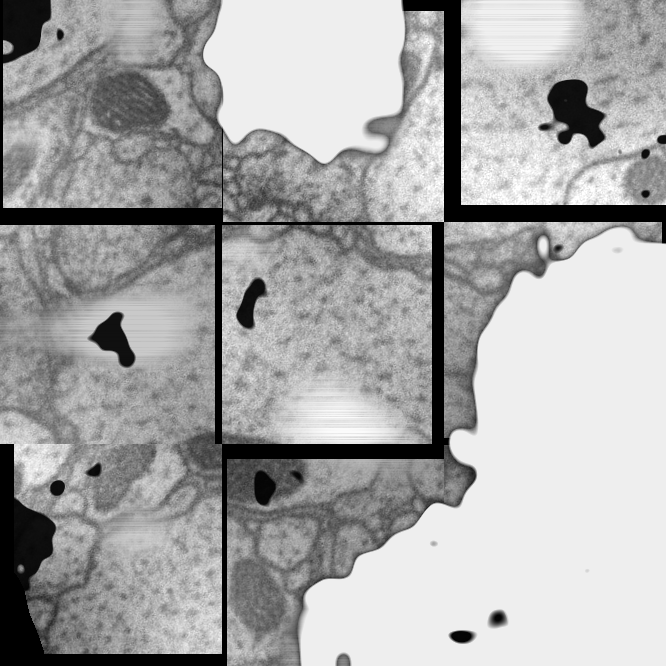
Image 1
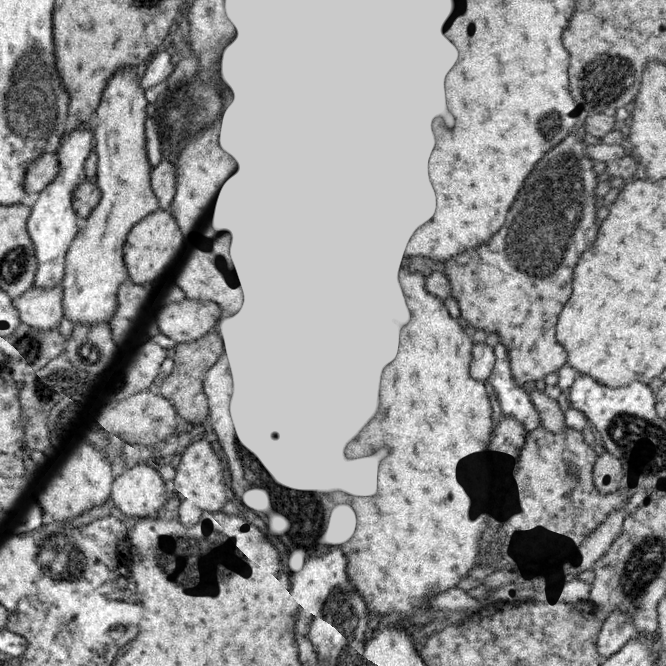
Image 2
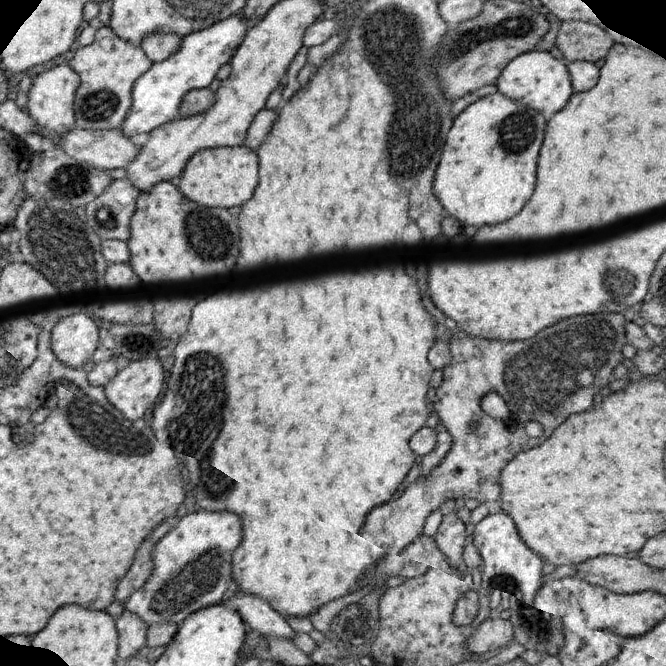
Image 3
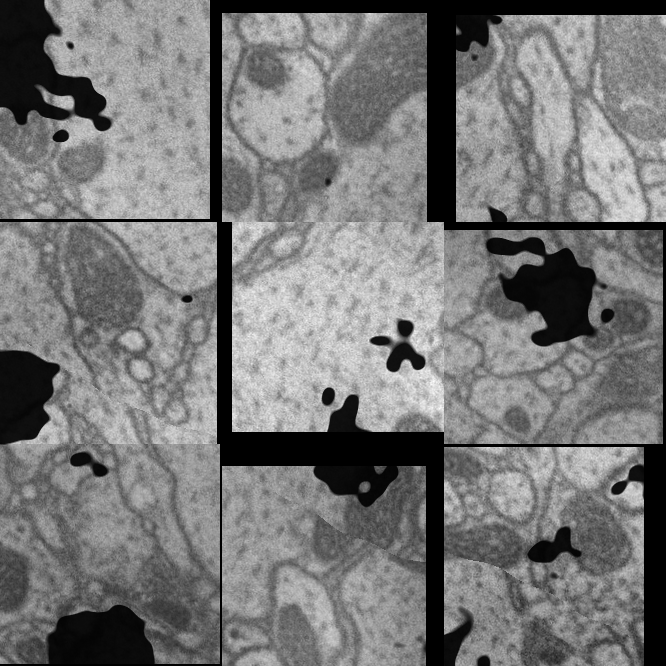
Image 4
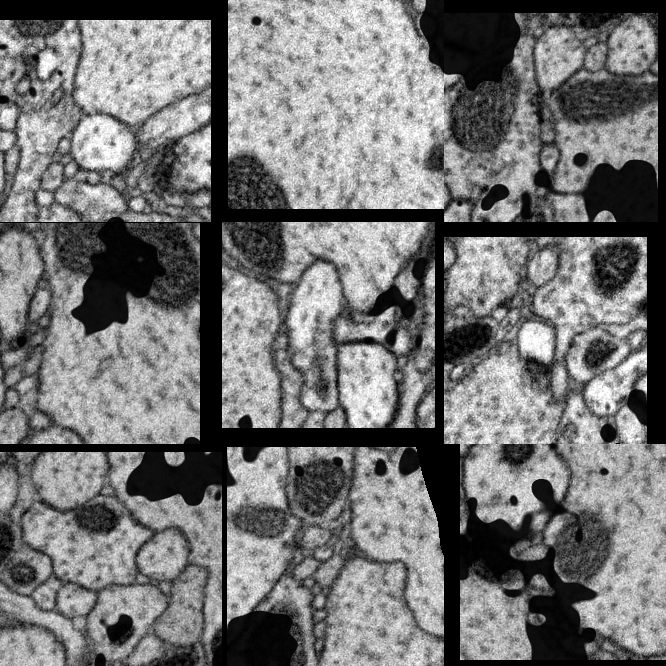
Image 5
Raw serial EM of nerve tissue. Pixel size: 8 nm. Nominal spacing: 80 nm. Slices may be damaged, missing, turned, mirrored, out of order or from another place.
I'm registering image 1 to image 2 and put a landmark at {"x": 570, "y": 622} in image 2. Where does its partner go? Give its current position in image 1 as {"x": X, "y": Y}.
{"x": 0, "y": 266}

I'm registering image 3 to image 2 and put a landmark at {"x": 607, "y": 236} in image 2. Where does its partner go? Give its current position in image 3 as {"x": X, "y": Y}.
{"x": 602, "y": 419}

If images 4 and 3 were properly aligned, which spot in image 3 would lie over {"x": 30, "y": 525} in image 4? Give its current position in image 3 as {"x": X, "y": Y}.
{"x": 493, "y": 647}

